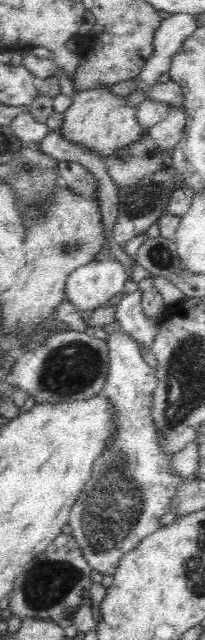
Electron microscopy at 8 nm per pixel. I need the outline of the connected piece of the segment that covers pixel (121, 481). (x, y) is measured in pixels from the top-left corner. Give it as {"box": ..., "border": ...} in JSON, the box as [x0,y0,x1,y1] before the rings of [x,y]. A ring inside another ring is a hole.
{"box":[68,324,187,575],"border":[[[107,324],[104,330],[103,344],[110,350],[110,371],[100,395],[111,403],[111,414],[115,414],[113,418],[115,432],[109,436],[107,448],[93,462],[91,476],[82,487],[75,504],[71,506],[68,522],[86,561],[103,575],[114,574],[122,556],[131,552],[146,536],[157,532],[161,516],[172,512],[173,498],[187,479],[171,471],[171,460],[175,452],[168,452],[162,448],[164,438],[152,417],[152,406],[158,385],[156,369],[145,363],[139,344],[129,333],[122,330],[120,325]]]}

